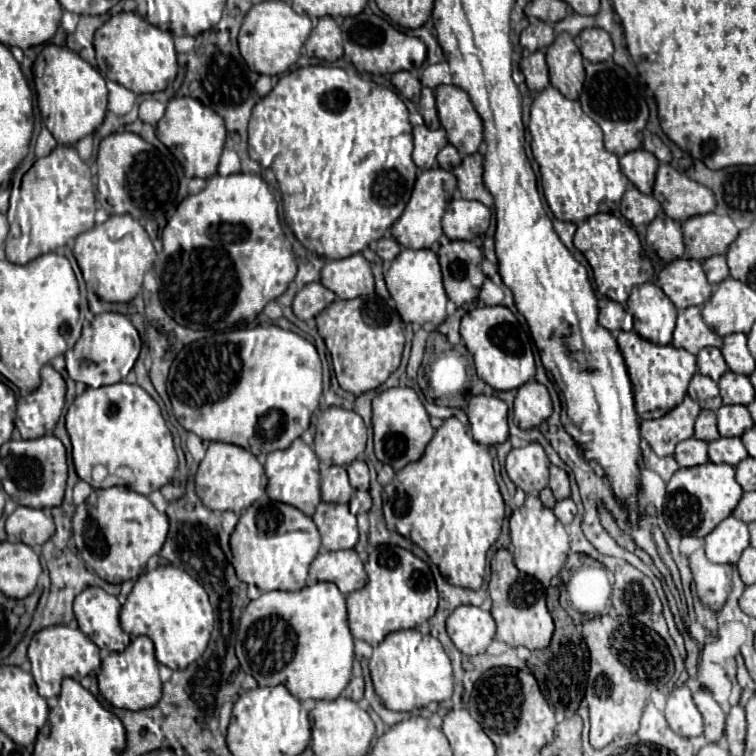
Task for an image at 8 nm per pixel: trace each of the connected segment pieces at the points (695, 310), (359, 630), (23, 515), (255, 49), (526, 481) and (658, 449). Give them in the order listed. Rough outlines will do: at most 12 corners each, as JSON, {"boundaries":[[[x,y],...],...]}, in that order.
{"boundaries":[[[700,307],[678,313],[674,347],[698,353],[722,347]],[[372,547],[368,585],[346,603],[354,639],[376,647],[438,607],[430,567]],[[16,507],[6,519],[10,543],[44,545],[54,521],[42,509]],[[286,1],[254,5],[238,45],[260,75],[286,73],[312,31]],[[540,443],[512,449],[506,471],[532,495],[548,485]],[[686,395],[664,417],[640,421],[640,435],[668,457],[694,435],[700,405]]]}

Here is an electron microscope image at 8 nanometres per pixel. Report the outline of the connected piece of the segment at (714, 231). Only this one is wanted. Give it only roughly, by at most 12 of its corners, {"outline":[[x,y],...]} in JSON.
{"outline":[[706,213],[684,225],[686,255],[724,255],[738,229],[728,215]]}

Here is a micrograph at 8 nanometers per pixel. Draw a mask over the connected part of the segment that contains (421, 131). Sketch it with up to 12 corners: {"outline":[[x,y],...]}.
{"outline":[[414,127],[412,159],[432,169],[438,151],[448,143],[444,129]]}

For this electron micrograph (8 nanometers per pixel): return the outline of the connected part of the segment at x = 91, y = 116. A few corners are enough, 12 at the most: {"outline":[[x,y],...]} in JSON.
{"outline":[[68,47],[34,63],[38,107],[60,145],[106,117],[104,77]]}

